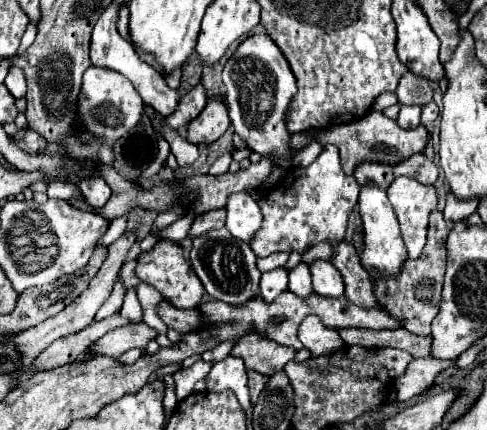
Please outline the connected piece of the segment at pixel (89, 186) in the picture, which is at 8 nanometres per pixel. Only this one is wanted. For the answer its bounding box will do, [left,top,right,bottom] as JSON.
[79,176,111,208]

